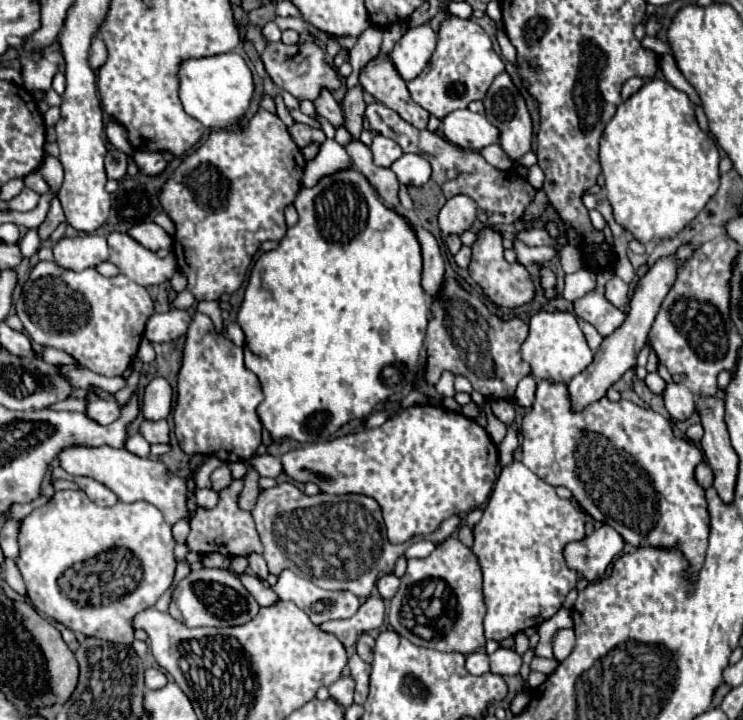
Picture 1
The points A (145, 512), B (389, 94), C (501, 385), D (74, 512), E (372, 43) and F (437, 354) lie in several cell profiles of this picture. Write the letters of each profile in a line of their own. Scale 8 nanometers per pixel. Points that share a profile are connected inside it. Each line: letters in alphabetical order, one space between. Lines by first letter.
A D
B
C F
E

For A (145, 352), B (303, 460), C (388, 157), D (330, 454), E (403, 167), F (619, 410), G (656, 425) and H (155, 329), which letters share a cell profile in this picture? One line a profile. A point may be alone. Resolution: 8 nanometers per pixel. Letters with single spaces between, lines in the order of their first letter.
A
B D
C
E
F G
H

